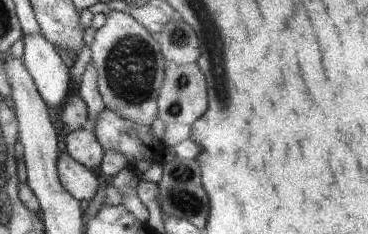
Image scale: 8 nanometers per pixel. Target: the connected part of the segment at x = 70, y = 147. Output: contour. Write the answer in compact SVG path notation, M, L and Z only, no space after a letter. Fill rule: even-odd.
M88 127L77 130L77 132L69 132L65 136L63 149L71 155L75 162L79 162L87 170L96 173L99 171L101 162L103 162L103 154L105 154L102 144L97 142L97 138Z

